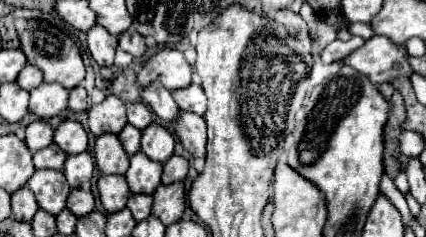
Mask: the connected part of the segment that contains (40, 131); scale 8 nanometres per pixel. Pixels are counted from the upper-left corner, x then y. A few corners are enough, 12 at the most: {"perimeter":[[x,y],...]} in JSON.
{"perimeter":[[44,121],[26,127],[32,153],[52,143],[54,129]]}

